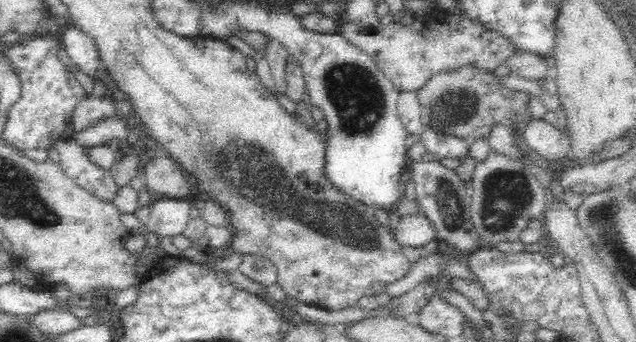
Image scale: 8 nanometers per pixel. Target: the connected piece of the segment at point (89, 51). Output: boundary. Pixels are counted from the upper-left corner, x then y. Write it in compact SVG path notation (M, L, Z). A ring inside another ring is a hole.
M71 25L64 29L62 40L67 56L78 66L79 71L90 78L97 79L101 58L93 40Z

